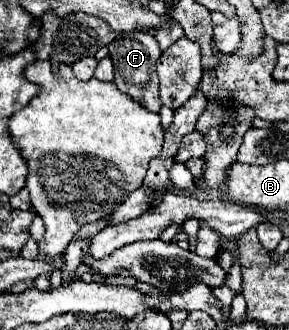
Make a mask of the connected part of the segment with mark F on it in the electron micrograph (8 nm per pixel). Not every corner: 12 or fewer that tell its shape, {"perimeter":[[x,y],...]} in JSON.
{"perimeter":[[150,32],[120,34],[108,44],[114,84],[158,112]]}

